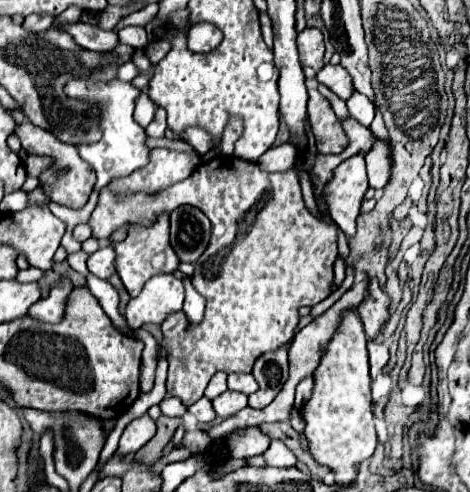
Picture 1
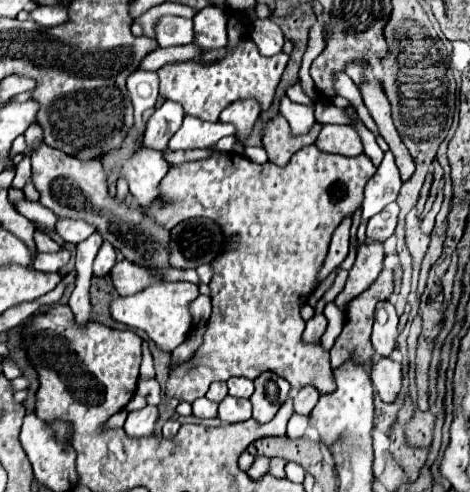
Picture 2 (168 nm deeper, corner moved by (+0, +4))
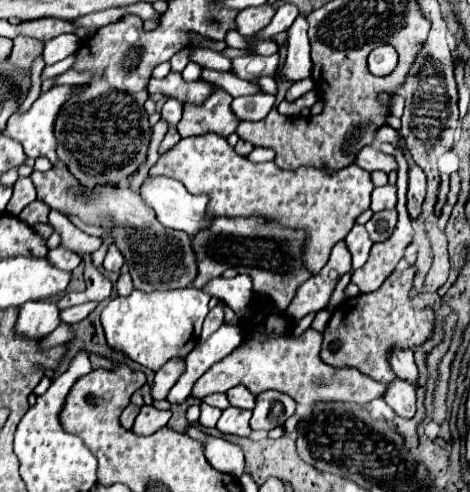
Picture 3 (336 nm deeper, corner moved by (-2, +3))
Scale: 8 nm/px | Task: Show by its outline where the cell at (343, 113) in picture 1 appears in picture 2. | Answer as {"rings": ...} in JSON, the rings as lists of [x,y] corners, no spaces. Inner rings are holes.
{"rings":[[[353,106],[345,108],[345,114],[349,116],[351,126],[355,128],[355,132],[359,134],[359,138],[361,138],[361,142],[363,142],[363,152],[365,152],[369,158],[373,158],[373,164],[379,164],[379,162],[381,162],[381,156],[383,156],[383,150],[381,150],[379,144],[375,142],[375,136],[371,134],[371,130],[363,124],[363,120],[359,118],[359,114],[357,114],[357,110],[355,110]]]}

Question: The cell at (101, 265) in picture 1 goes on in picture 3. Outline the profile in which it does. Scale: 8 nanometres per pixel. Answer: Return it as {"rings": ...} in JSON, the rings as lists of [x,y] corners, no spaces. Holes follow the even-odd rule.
{"rings":[[[109,245],[109,251],[107,251],[107,257],[105,257],[103,267],[107,271],[119,271],[123,267],[123,263],[125,263],[125,259],[123,259],[121,251],[115,245]]]}

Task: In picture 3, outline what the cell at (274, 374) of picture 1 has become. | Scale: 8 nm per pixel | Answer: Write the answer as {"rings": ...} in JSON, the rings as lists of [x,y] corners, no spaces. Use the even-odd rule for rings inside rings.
{"rings":[[[267,391],[257,397],[257,405],[251,417],[251,429],[271,431],[281,427],[295,411],[295,401],[279,391]]]}

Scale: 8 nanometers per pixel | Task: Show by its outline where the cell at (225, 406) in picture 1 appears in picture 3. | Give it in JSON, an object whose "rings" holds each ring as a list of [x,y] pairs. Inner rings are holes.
{"rings":[[[227,407],[227,409],[223,411],[219,423],[217,423],[217,429],[219,429],[221,433],[231,433],[231,435],[239,435],[239,437],[249,437],[249,435],[251,435],[249,419],[251,419],[251,411]]]}

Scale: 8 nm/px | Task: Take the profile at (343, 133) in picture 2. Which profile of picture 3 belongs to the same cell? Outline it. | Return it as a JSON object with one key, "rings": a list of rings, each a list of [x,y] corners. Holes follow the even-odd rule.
{"rings":[[[373,147],[363,149],[363,153],[359,153],[359,157],[357,157],[355,163],[357,163],[361,169],[369,171],[369,173],[371,173],[371,171],[385,171],[385,173],[389,175],[391,171],[397,171],[397,169],[399,169],[393,155],[385,155],[385,153],[381,153],[379,149],[373,149]]]}

